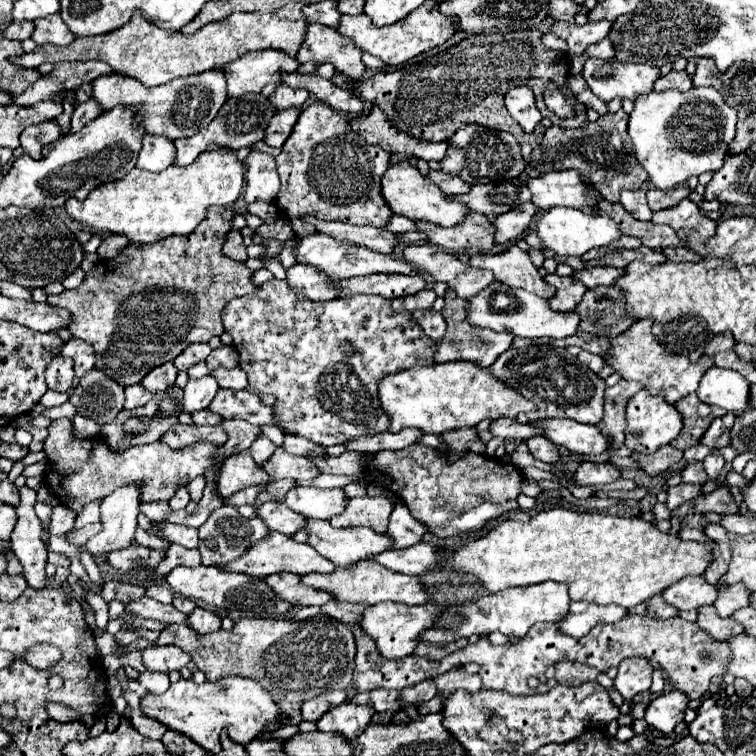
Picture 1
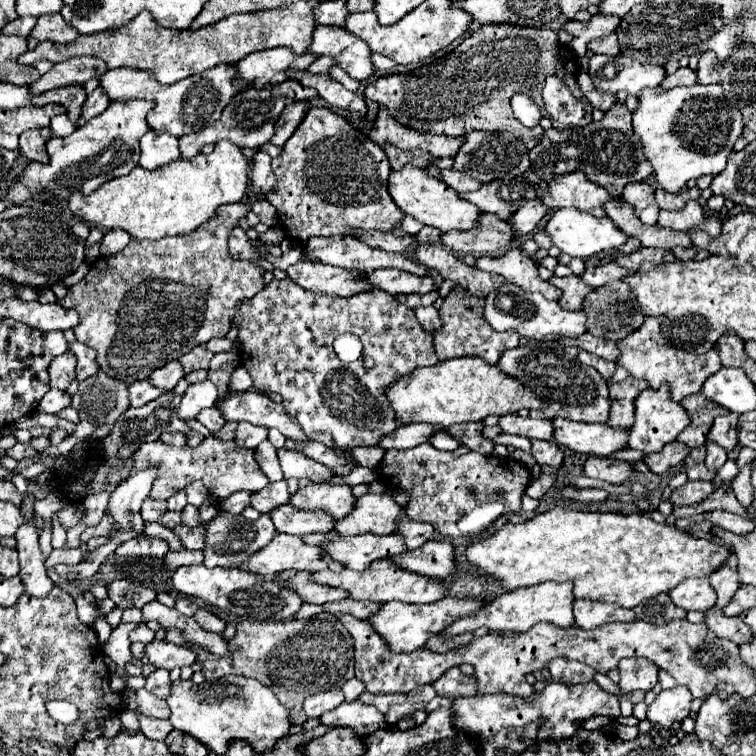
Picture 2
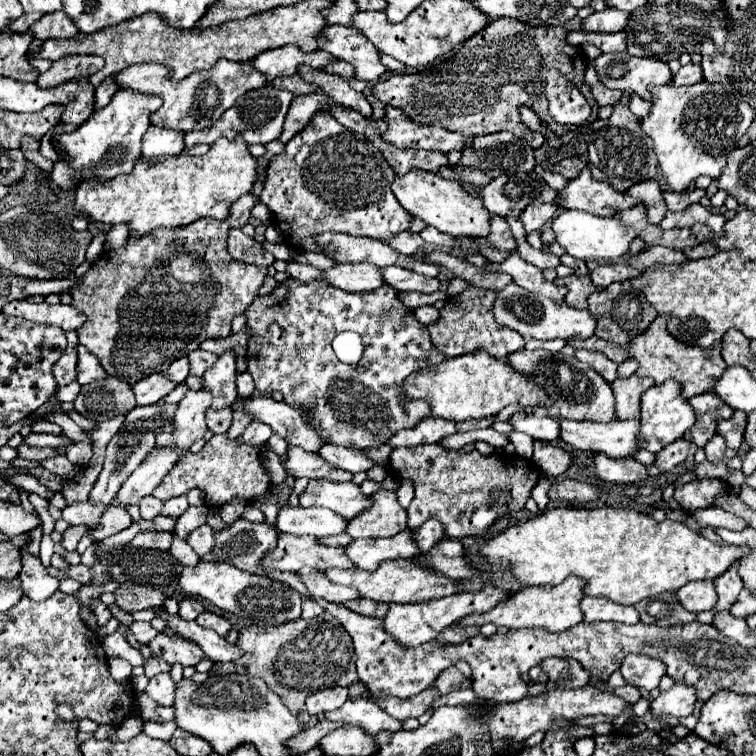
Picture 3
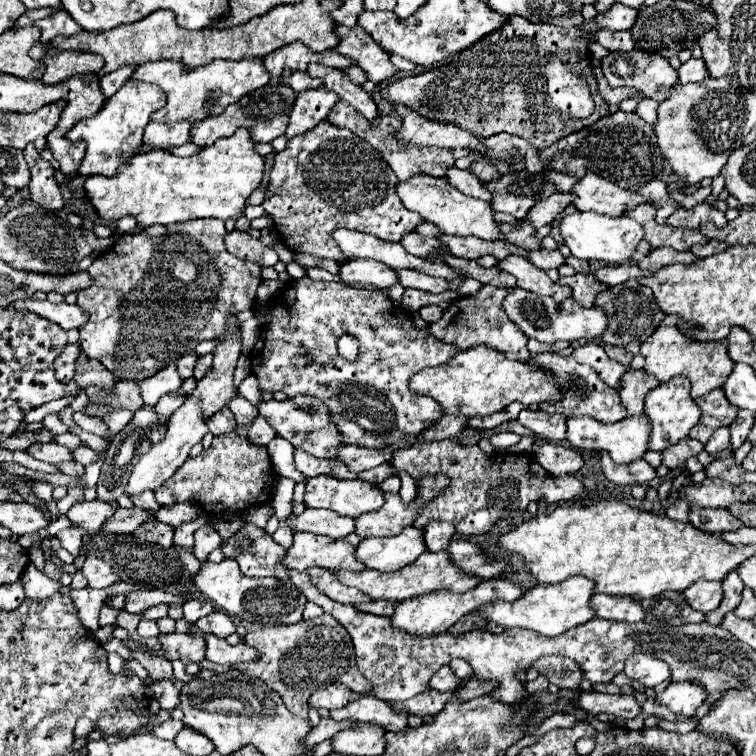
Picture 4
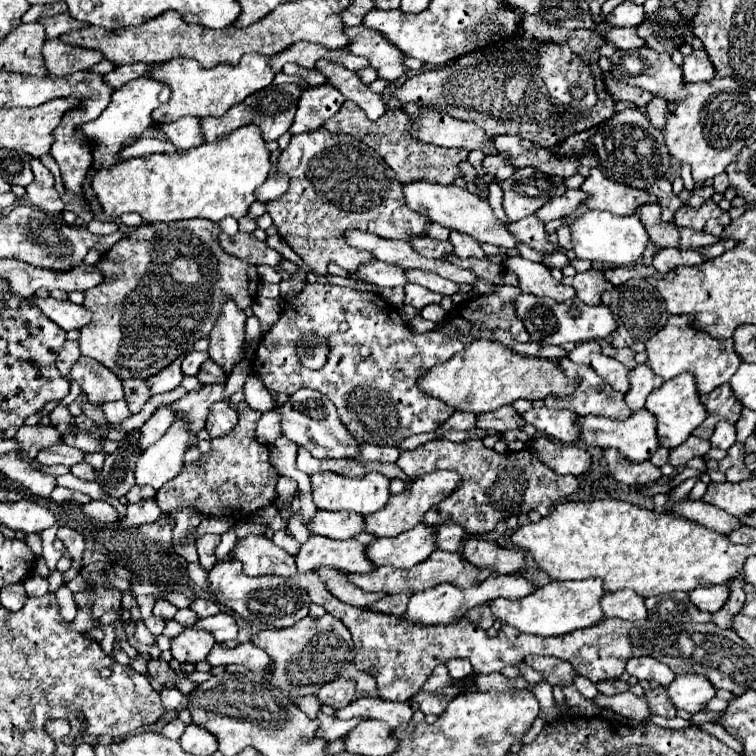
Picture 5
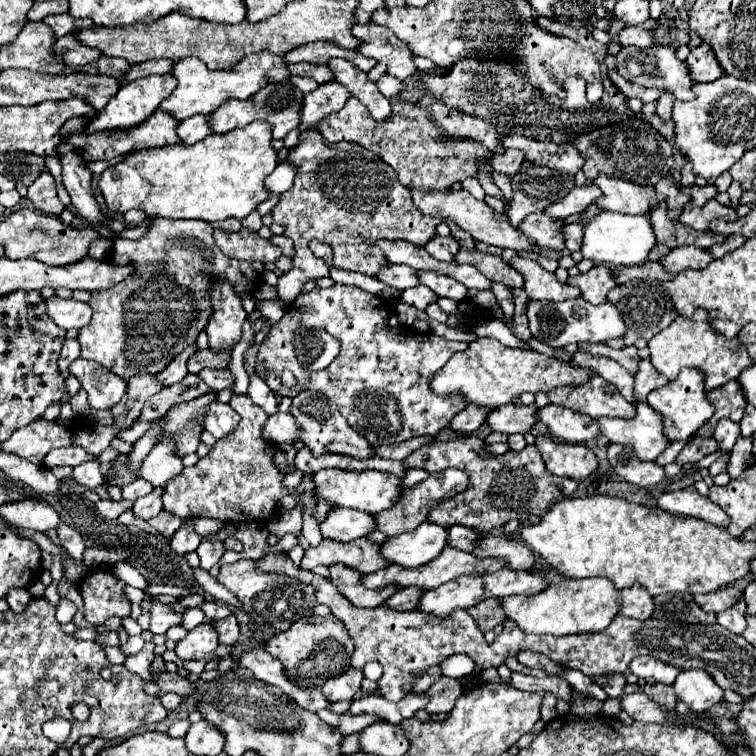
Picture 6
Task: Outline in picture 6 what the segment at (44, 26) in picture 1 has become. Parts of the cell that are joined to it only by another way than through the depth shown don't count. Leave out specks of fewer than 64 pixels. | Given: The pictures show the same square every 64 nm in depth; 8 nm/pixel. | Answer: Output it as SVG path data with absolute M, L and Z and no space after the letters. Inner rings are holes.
M68 12L58 14L58 16L48 16L48 18L44 18L44 22L54 30L56 38L60 38L60 36L64 36L76 28L76 20Z

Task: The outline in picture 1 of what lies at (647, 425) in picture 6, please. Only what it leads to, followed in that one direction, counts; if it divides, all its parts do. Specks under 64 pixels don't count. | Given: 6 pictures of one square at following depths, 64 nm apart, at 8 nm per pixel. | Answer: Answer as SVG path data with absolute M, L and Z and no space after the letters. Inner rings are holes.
M552 418L552 420L538 420L536 426L546 430L546 438L552 440L556 446L564 446L576 454L602 454L610 448L612 438L604 436L596 426L580 424L568 418Z

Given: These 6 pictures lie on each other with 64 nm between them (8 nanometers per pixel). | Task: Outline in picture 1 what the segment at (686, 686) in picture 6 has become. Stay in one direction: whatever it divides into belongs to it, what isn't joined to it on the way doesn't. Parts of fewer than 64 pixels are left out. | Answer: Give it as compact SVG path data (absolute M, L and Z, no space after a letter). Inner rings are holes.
M672 688L670 692L662 692L654 702L648 704L644 720L652 728L670 734L676 728L676 724L680 724L684 720L688 702L690 702L688 696L680 690Z

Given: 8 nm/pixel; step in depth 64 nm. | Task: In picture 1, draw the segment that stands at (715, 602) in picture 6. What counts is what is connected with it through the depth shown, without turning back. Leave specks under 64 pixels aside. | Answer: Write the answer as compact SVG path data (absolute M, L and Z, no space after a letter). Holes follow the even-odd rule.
M696 576L676 582L672 588L666 588L662 596L668 604L680 610L698 610L700 606L714 604L714 600L718 598L718 590L712 588L712 584L704 580L704 576Z

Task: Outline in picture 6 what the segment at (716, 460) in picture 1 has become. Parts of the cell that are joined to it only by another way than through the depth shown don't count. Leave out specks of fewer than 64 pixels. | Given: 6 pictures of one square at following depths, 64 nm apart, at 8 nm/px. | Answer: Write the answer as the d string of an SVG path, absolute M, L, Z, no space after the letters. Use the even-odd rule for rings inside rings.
M722 418L714 430L714 438L720 444L720 450L732 450L736 438L740 436L740 424Z

